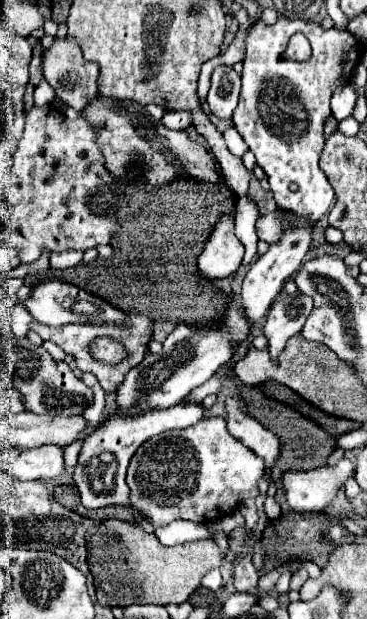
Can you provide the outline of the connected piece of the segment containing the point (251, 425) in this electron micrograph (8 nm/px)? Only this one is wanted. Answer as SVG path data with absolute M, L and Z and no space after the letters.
M238 395L226 397L226 427L228 427L228 433L234 435L234 439L238 439L240 443L246 443L272 469L276 465L278 457L280 457L278 437L274 433L270 433L268 429L264 429L258 421L248 417L240 407L242 405L240 405Z

